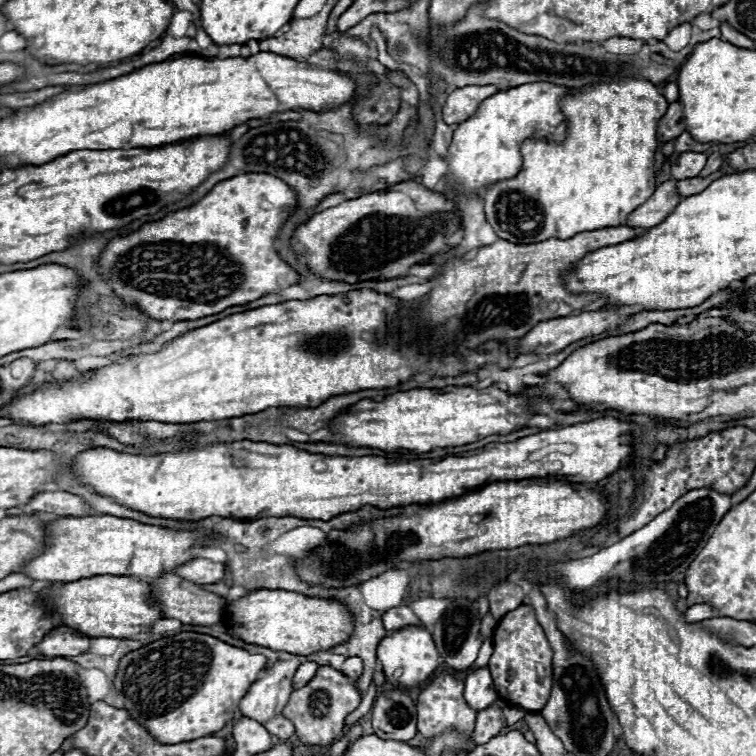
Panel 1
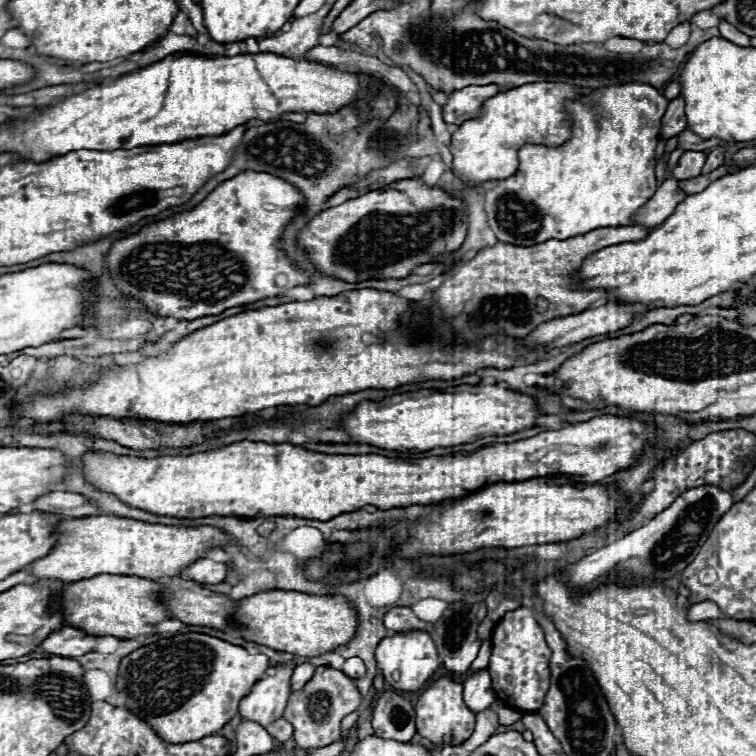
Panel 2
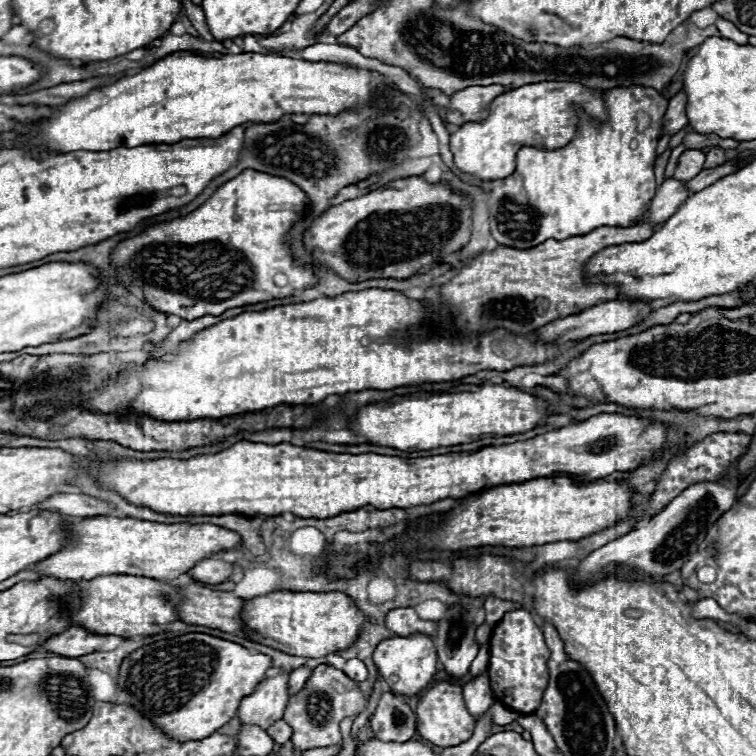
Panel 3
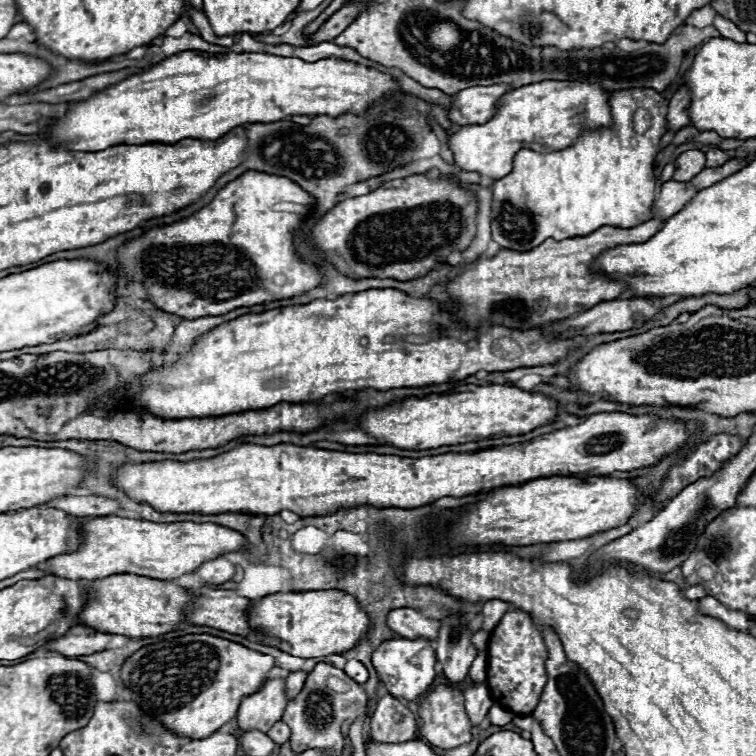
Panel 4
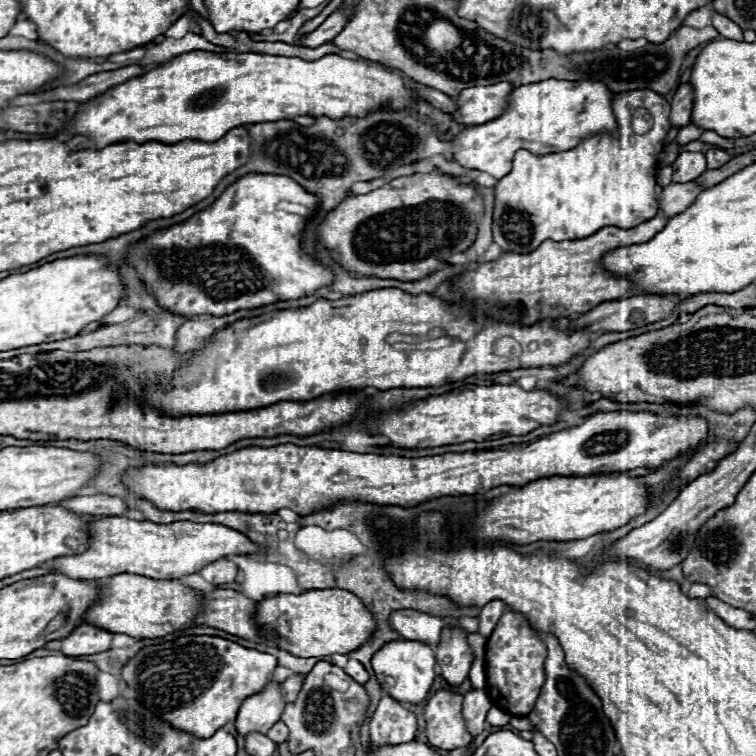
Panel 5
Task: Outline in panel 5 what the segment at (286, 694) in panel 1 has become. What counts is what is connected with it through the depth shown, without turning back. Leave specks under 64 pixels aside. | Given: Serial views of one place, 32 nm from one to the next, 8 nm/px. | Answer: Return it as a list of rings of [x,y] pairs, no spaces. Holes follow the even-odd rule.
[[[268,682],[262,692],[248,696],[236,718],[238,736],[246,736],[250,732],[266,734],[282,716],[286,702],[282,700],[282,682]]]

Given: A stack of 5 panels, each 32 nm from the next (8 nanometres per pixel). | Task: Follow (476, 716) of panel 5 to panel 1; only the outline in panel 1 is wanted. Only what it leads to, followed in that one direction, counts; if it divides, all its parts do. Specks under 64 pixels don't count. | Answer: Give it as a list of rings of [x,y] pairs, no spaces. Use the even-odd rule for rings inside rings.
[[[486,666],[482,668],[474,668],[468,676],[466,676],[466,688],[464,688],[464,698],[466,702],[476,708],[476,710],[484,710],[488,706],[494,704],[494,700],[498,698],[496,690],[494,690],[494,682],[490,676],[490,670]]]

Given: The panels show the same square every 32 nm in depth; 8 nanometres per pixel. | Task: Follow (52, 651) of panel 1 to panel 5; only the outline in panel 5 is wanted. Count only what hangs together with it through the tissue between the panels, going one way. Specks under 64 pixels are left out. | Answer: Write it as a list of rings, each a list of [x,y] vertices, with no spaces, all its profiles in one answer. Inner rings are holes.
[[[80,624],[74,628],[66,638],[54,640],[46,645],[46,648],[58,650],[66,656],[86,656],[86,654],[98,654],[104,650],[110,650],[112,642],[110,632],[104,632],[90,624]]]

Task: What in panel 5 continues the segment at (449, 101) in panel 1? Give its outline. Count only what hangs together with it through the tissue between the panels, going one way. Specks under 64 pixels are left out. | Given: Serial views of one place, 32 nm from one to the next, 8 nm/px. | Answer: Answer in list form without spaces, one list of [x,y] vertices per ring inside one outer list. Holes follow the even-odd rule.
[[[498,82],[492,86],[472,86],[458,94],[458,110],[452,114],[452,120],[458,124],[484,124],[500,116],[506,108],[506,98],[512,92],[510,82]]]

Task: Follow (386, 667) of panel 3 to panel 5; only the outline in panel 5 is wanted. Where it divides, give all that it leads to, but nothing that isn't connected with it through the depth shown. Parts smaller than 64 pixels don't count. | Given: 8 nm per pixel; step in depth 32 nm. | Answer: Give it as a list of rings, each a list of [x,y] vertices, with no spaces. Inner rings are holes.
[[[394,640],[390,644],[384,644],[372,656],[372,666],[374,666],[380,686],[392,698],[396,698],[400,702],[410,702],[410,704],[420,704],[428,696],[432,682],[436,678],[434,650],[426,642],[420,642],[420,640],[414,640],[414,642],[412,640]]]

